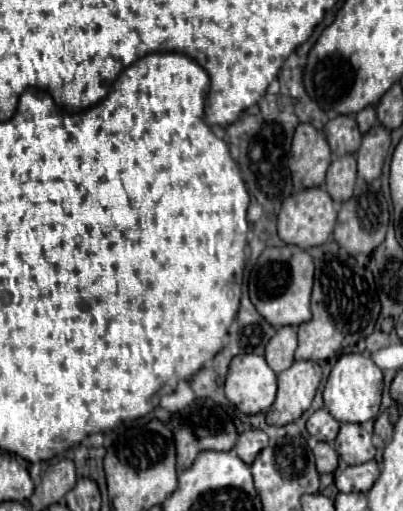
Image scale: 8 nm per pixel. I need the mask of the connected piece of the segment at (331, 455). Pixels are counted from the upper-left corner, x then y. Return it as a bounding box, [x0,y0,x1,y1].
[313,443,339,473]

